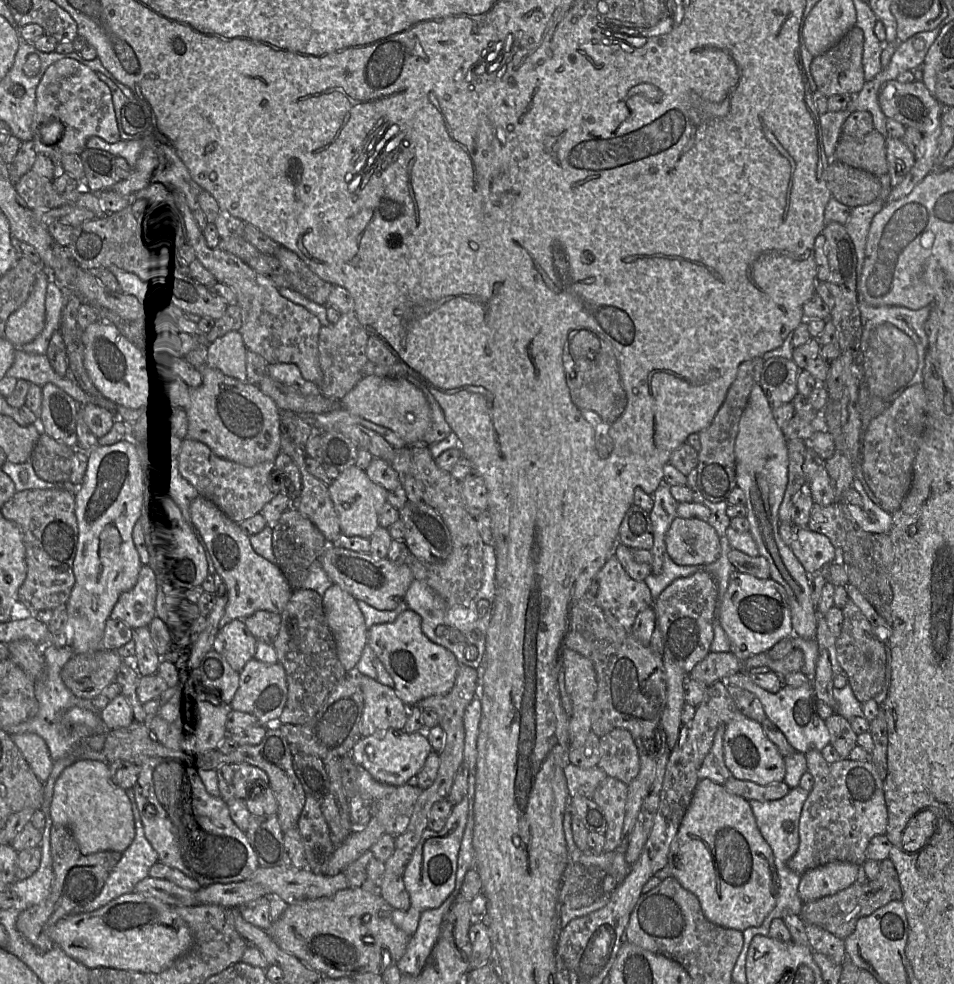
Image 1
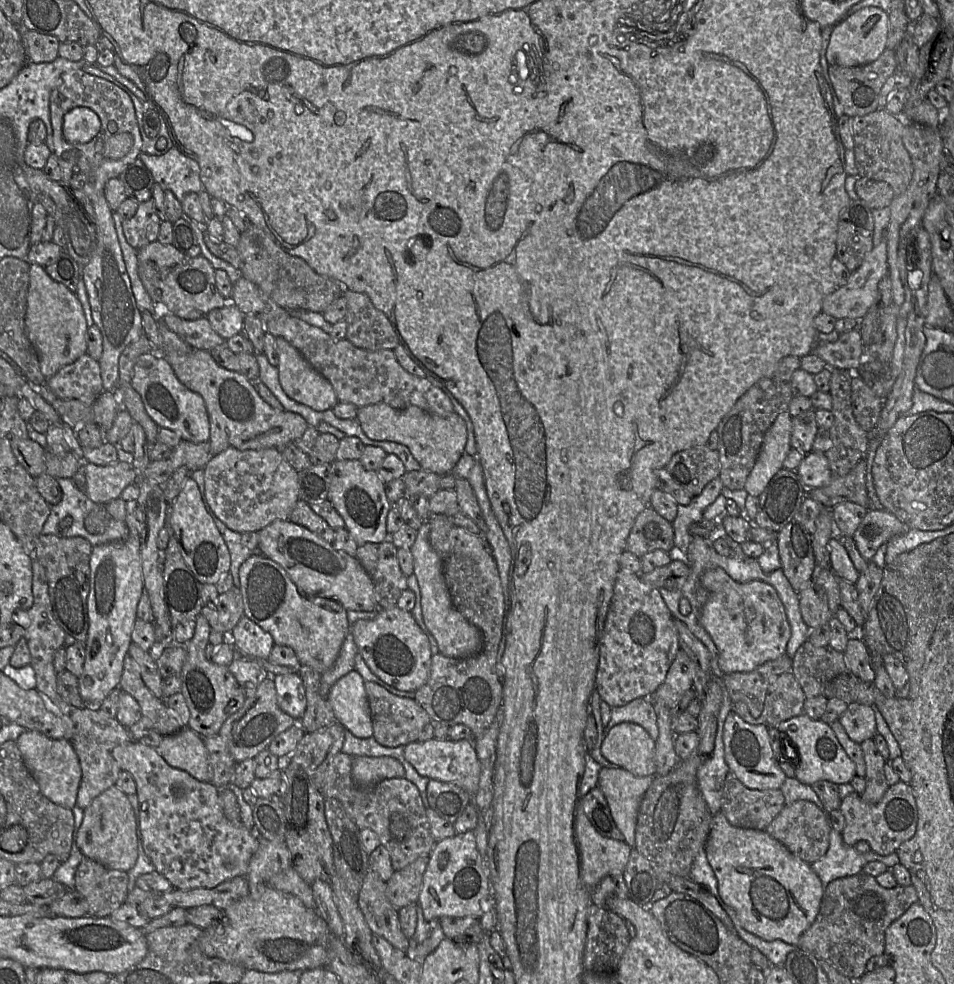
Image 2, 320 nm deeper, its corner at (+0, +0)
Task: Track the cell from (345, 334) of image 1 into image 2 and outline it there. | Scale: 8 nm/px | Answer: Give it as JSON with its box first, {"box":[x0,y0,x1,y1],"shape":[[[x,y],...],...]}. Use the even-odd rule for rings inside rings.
{"box":[342,288,400,351],"shape":[[[344,288],[342,295],[347,301],[347,315],[345,318],[347,322],[347,340],[356,347],[368,351],[382,349],[390,349],[393,351],[400,344],[398,336],[388,317],[373,305],[366,294]]]}

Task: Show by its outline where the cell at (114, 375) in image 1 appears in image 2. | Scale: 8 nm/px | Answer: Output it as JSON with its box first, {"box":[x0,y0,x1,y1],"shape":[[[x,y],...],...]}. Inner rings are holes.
{"box":[131,348,210,443],"shape":[[[155,348],[141,355],[134,366],[131,386],[140,394],[147,413],[159,427],[175,431],[182,440],[194,443],[207,442],[210,422],[203,397],[186,387],[176,376],[163,353]]]}

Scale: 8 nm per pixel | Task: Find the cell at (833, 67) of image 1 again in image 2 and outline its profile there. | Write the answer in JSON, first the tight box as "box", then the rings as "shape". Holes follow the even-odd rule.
{"box":[828,49,897,117],"shape":[[[885,49],[873,62],[860,66],[829,65],[828,78],[844,114],[849,117],[864,116],[878,109],[878,97],[886,80],[897,71],[895,51]]]}

